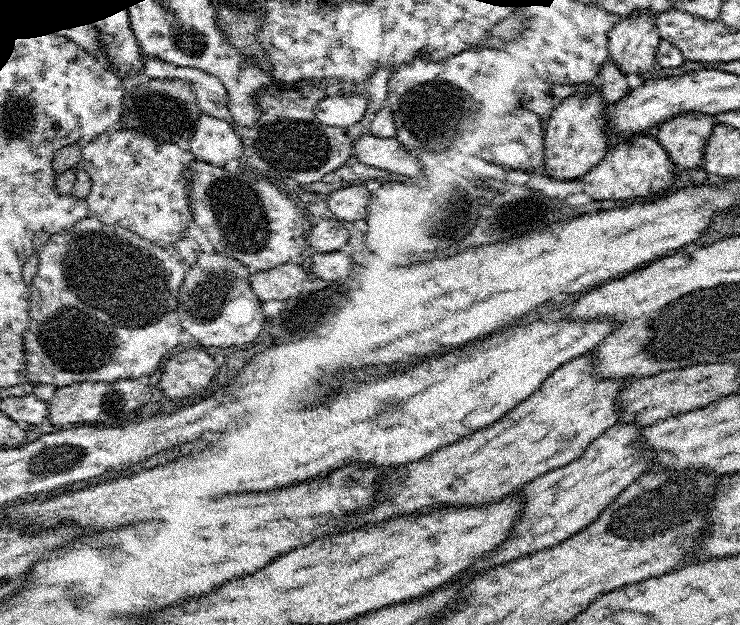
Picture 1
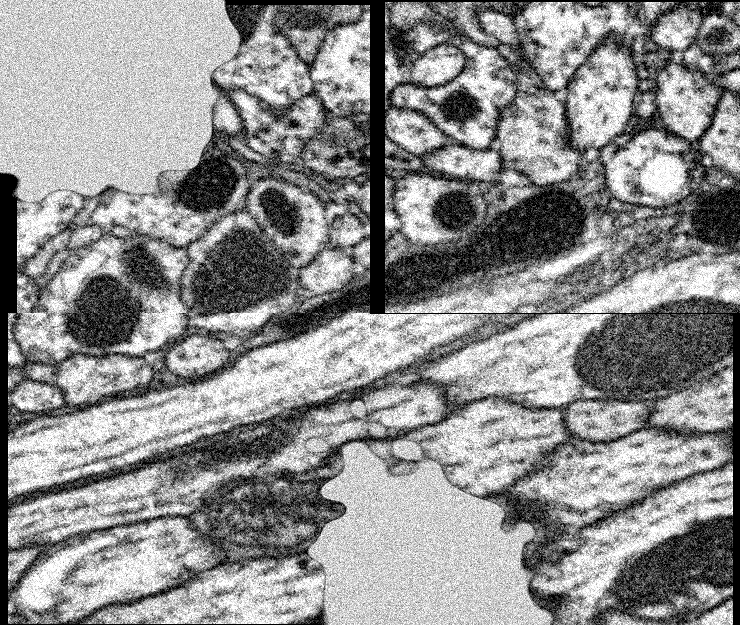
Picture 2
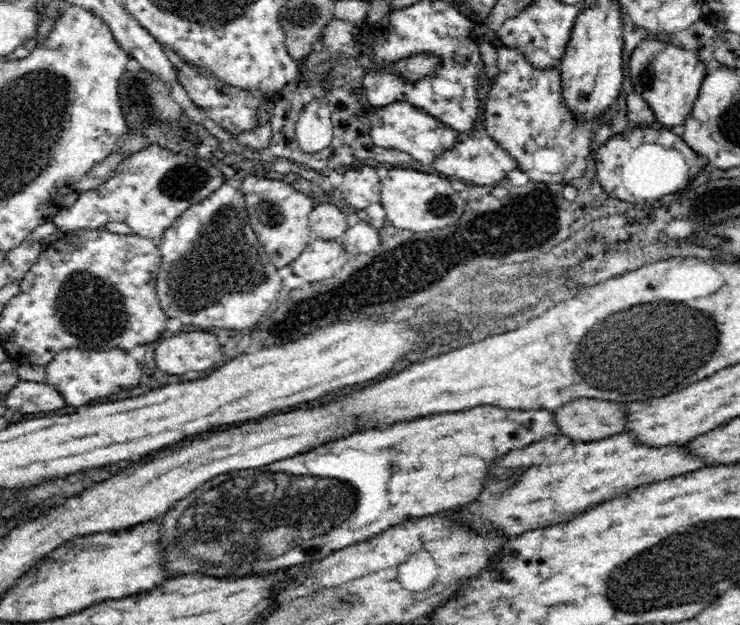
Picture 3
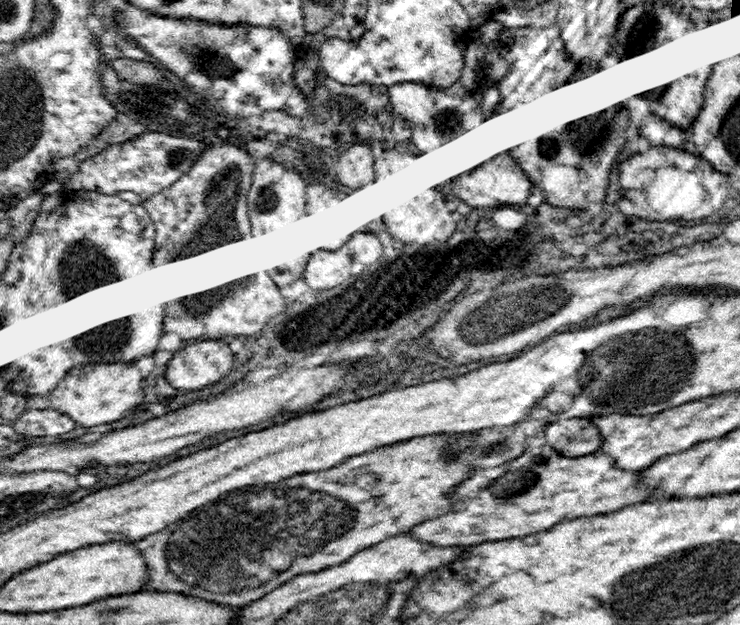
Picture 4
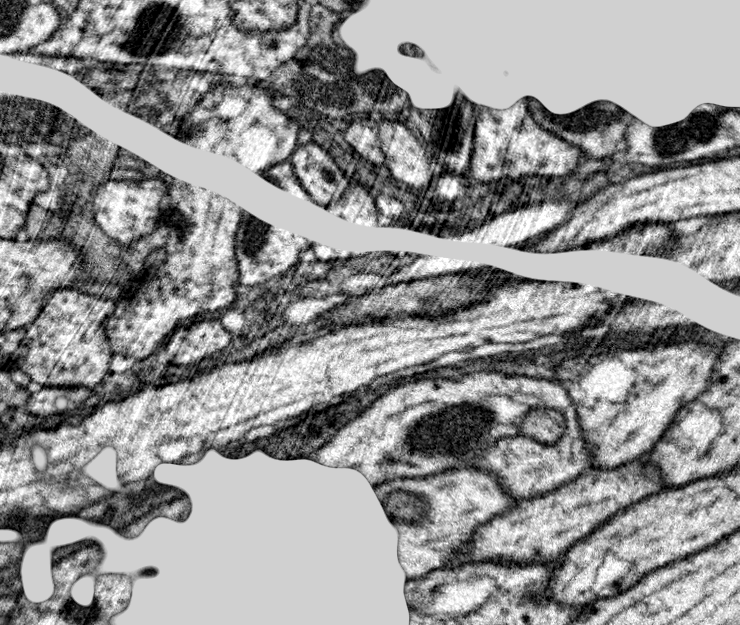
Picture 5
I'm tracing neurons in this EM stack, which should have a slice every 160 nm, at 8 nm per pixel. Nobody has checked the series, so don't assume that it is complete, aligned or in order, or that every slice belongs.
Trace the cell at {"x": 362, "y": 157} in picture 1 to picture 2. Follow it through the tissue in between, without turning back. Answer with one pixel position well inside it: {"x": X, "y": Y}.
{"x": 454, "y": 161}

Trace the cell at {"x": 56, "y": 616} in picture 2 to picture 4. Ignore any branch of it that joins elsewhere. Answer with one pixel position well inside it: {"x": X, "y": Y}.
{"x": 78, "y": 577}

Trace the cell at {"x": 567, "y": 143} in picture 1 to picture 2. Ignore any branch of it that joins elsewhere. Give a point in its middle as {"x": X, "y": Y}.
{"x": 601, "y": 97}

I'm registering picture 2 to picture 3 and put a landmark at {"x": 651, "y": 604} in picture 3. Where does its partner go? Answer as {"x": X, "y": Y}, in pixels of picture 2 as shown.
{"x": 643, "y": 605}

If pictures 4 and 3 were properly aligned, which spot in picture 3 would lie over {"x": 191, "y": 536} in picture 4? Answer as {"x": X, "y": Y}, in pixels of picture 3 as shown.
{"x": 183, "y": 524}

